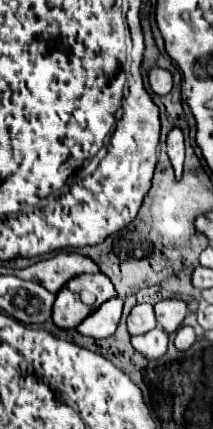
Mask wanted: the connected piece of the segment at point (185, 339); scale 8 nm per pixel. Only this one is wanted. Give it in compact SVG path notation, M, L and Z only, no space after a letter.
M181 327L181 329L177 329L177 333L175 333L175 347L179 349L179 351L187 351L187 349L191 349L191 345L195 343L195 331L193 331L193 327Z

